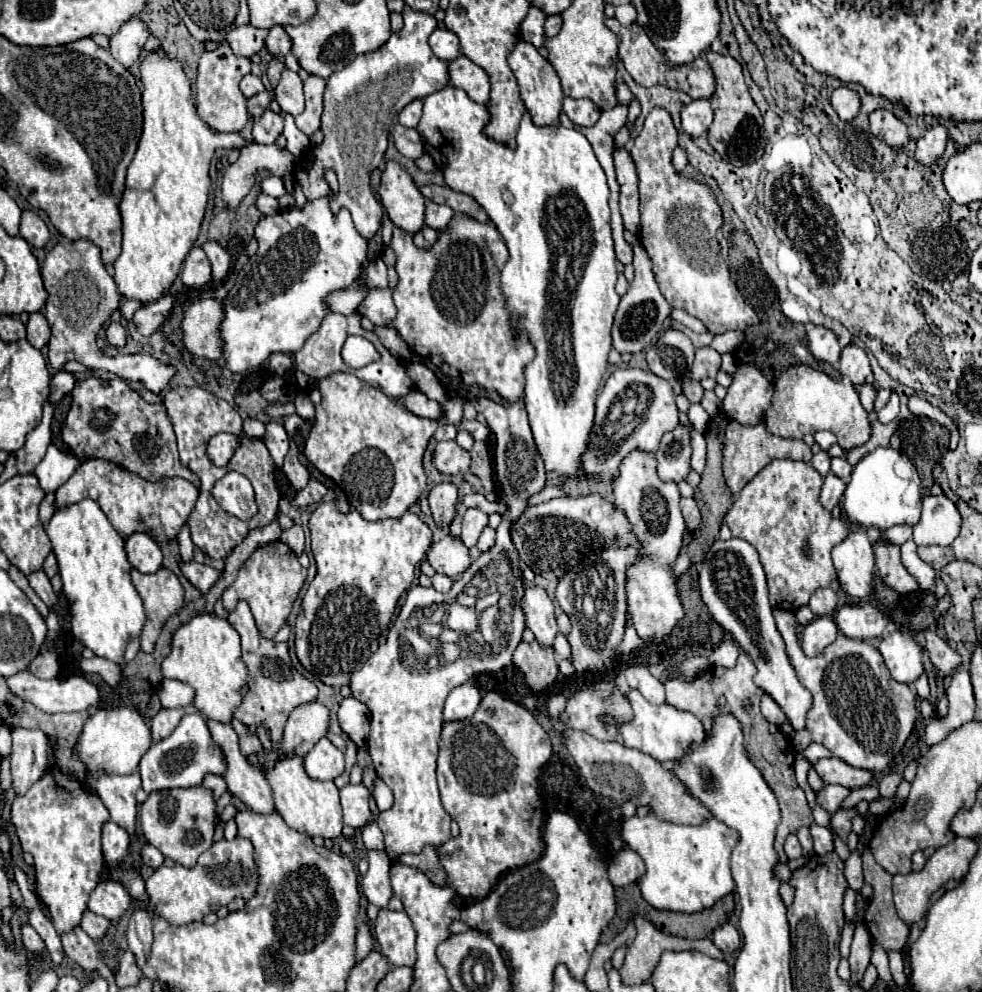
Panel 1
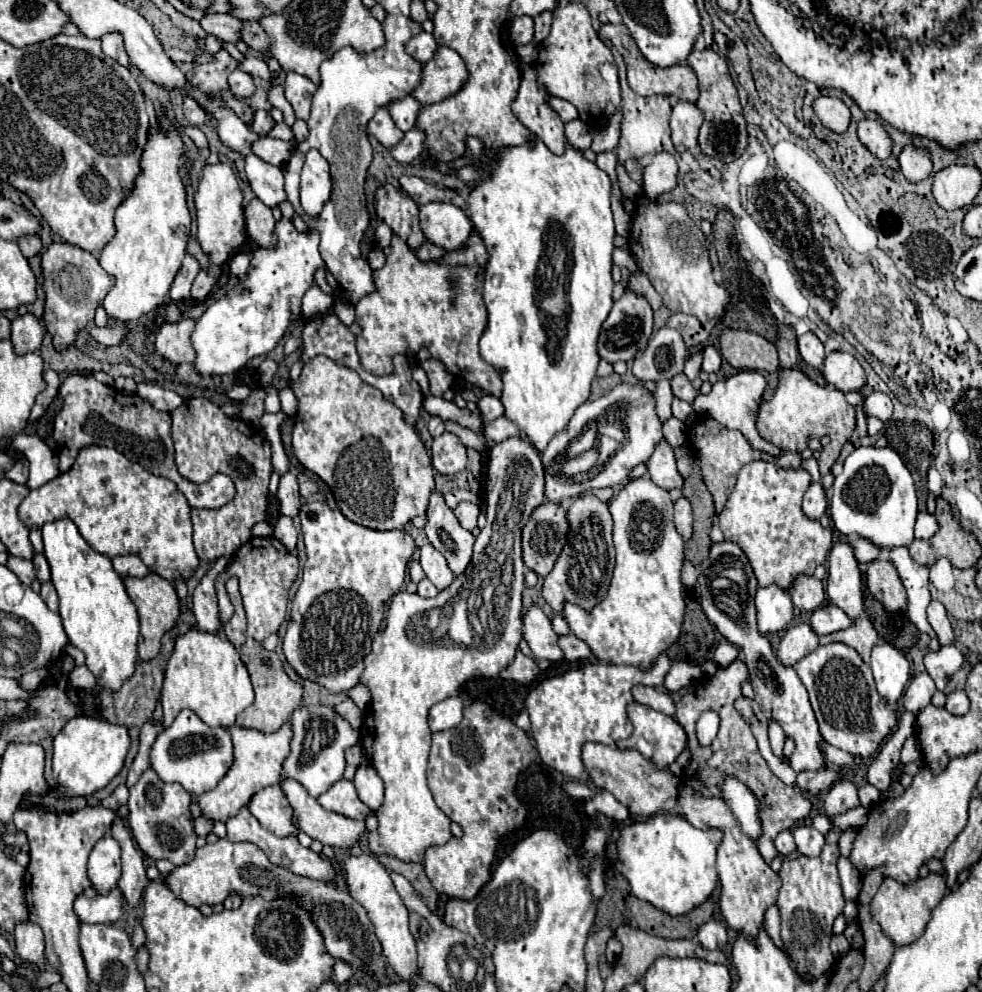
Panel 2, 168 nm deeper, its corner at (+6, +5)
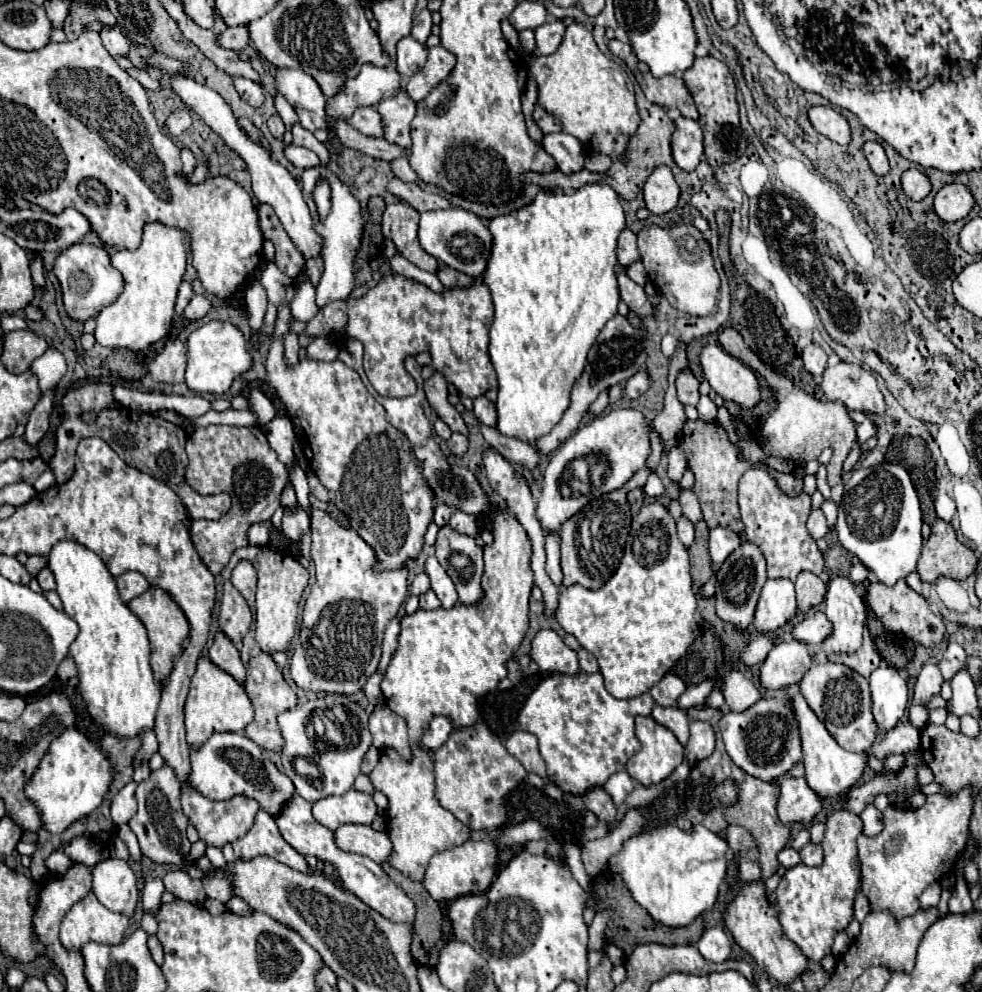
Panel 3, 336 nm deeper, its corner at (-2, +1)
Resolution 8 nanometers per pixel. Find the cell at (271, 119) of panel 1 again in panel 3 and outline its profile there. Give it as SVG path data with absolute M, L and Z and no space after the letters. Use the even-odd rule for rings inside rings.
M274 114L274 116L268 118L268 128L270 128L270 132L272 132L274 138L280 140L284 136L284 122L282 122L282 118L278 114Z

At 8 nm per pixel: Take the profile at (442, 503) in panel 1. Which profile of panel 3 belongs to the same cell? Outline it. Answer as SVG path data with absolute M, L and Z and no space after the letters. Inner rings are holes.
M442 526L436 540L436 558L446 574L452 578L458 602L464 606L482 600L482 548L470 536L454 534L448 526Z

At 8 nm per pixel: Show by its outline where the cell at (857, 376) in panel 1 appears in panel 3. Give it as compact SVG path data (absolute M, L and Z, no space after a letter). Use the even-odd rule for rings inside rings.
M848 362L828 366L824 370L820 390L828 400L842 402L848 410L860 410L864 414L882 414L886 410L876 378L864 366Z

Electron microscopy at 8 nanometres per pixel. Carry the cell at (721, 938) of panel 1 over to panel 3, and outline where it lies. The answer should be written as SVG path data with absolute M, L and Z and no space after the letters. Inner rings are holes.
M712 926L704 930L696 946L700 954L710 962L724 962L730 956L730 940L720 926Z

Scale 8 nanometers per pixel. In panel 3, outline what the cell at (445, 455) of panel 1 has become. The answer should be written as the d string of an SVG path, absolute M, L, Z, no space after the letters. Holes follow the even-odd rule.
M454 432L450 436L450 440L448 440L448 448L450 448L452 454L462 456L466 452L466 448L468 448L468 438L464 434L460 434L460 432Z

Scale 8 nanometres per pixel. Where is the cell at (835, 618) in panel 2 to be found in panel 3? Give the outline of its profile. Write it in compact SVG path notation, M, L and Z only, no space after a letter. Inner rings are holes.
M816 610L816 612L810 612L802 622L798 622L790 634L792 638L808 646L816 646L822 642L822 638L826 638L826 634L830 634L830 622L826 622L824 612Z

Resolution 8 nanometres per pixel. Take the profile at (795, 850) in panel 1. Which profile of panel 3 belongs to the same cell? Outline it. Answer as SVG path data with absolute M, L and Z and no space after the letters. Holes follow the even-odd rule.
M786 846L786 848L778 854L778 862L780 862L780 866L784 866L784 868L788 870L788 868L794 868L794 866L800 864L800 856L798 856L798 852L796 852L794 848Z

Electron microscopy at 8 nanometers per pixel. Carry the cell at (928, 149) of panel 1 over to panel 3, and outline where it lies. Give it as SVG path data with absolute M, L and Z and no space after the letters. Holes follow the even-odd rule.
M916 168L902 174L902 190L910 200L924 200L930 192L930 180Z

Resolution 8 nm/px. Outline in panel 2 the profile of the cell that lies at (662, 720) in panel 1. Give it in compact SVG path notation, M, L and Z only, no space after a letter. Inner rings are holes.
M630 702L628 704L628 716L634 724L634 732L630 738L620 740L618 748L636 748L638 752L642 752L646 758L654 760L658 764L658 768L666 768L670 766L686 748L688 744L688 736L686 730L668 714L662 714L650 706L644 706L640 702Z

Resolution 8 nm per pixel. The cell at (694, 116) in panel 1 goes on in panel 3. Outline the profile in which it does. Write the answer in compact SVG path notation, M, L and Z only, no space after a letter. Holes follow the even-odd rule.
M680 116L676 120L676 130L672 134L672 142L670 144L672 144L674 162L684 172L692 172L698 166L702 154L704 154L700 124L696 120Z

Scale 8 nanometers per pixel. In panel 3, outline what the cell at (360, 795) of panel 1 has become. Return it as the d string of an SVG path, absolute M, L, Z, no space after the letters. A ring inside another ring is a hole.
M350 790L342 796L326 796L312 804L312 816L318 824L336 830L344 824L372 824L376 804L372 796Z

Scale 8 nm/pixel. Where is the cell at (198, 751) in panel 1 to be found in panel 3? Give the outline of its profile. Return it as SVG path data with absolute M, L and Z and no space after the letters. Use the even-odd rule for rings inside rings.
M240 732L212 734L212 738L200 750L190 750L190 760L190 784L210 800L230 800L240 794L246 798L254 798L264 812L276 818L284 810L286 802L292 800L296 794L292 780L276 768L270 754L266 752L264 762L264 750Z

